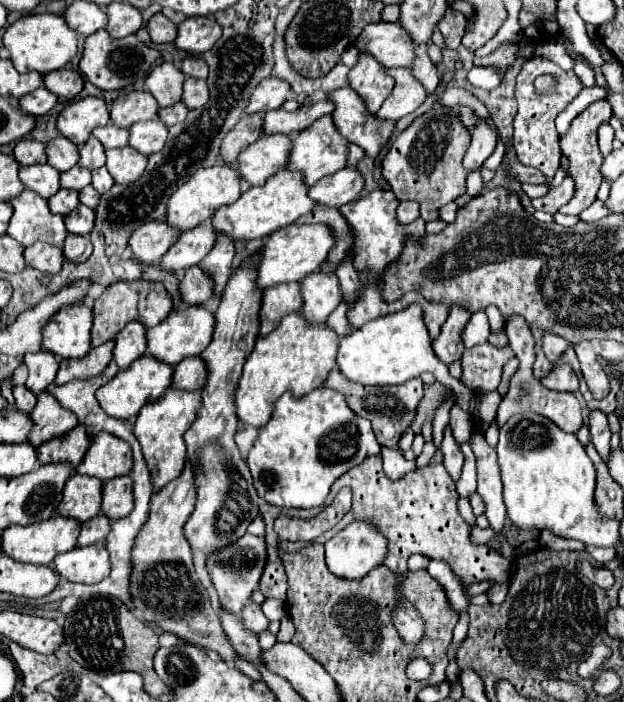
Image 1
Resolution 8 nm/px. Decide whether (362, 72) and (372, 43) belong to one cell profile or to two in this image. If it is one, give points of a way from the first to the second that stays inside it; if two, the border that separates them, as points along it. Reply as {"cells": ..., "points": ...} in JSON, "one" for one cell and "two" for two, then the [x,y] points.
{"cells":"two","points":[[361,52],[366,51],[370,53],[375,59],[379,60],[381,65],[389,69]]}

